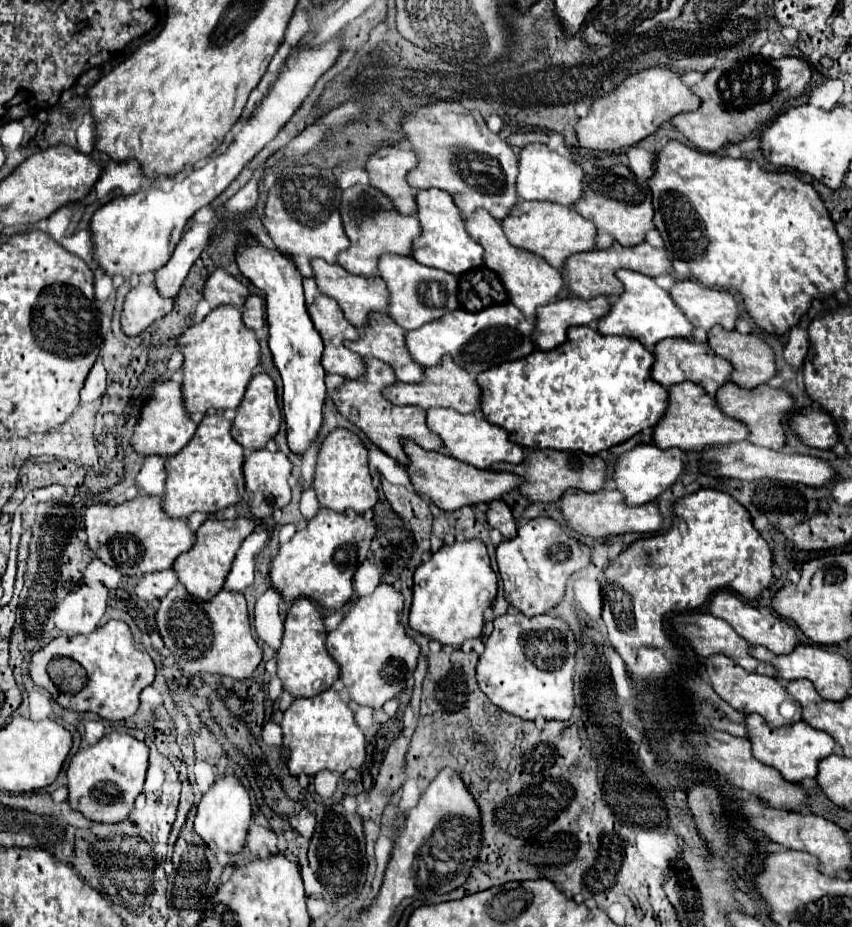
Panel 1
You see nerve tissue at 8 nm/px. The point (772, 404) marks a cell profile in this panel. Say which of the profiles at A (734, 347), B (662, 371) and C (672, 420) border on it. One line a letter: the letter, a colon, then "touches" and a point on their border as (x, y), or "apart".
A: touches (745, 387)
B: touches (719, 387)
C: touches (732, 417)

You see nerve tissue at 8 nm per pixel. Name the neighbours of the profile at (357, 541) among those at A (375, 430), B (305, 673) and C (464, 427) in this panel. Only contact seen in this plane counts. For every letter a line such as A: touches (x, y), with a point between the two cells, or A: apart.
A: apart
B: touches (309, 600)
C: apart

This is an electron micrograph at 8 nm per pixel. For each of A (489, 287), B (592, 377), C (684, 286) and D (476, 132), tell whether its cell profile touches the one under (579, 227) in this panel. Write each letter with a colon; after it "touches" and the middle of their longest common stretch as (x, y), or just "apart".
A: apart
B: apart
C: apart
D: touches (510, 210)

